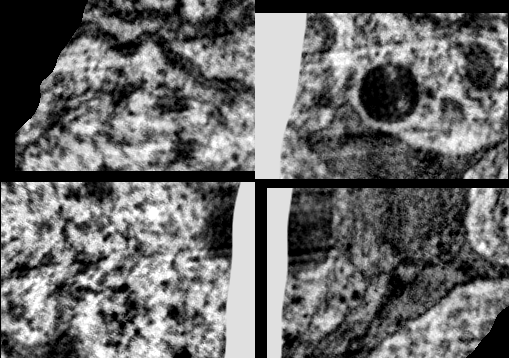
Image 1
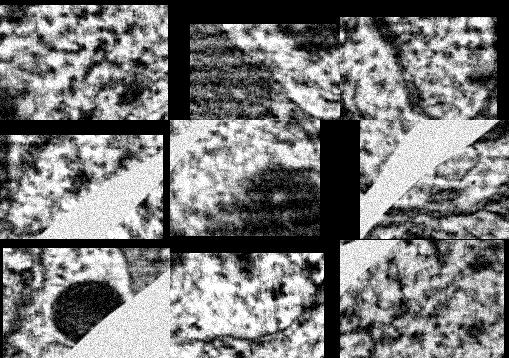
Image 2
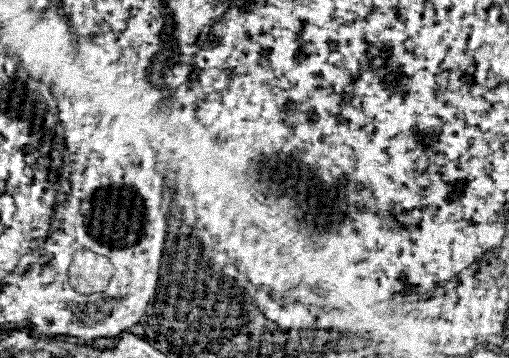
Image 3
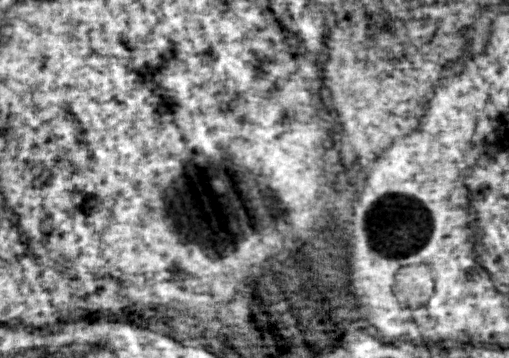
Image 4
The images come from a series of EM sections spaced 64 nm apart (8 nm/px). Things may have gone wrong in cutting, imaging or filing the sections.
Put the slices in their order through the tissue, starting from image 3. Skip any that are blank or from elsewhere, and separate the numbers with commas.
3, 2, 4, 1

